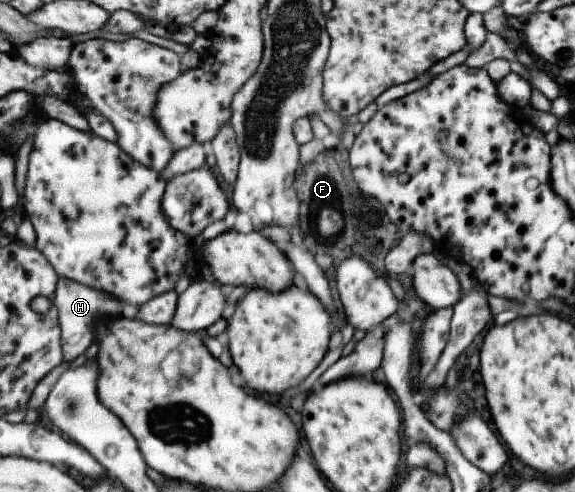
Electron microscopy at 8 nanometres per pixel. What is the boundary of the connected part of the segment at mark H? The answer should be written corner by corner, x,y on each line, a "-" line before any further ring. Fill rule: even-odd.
60,279
54,304
60,309
65,361
72,364
84,357
88,347
97,341
96,329
100,323
108,323
108,321
116,321
124,317
122,307
117,302
122,301
110,293
98,291
94,287
88,287
72,279

